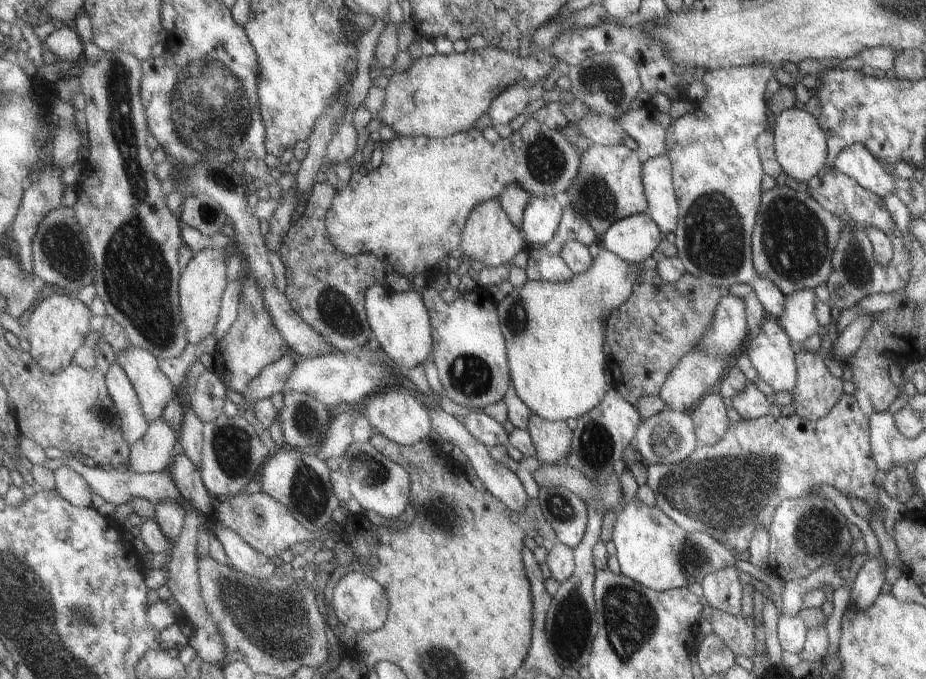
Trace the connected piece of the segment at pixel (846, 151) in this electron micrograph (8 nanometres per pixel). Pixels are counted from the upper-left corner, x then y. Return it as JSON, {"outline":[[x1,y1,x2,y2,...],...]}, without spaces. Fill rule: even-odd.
{"outline":[[854,144,840,150,831,165,837,172,856,180,861,188,883,198,893,194,892,174,886,173,872,154,862,145]]}

